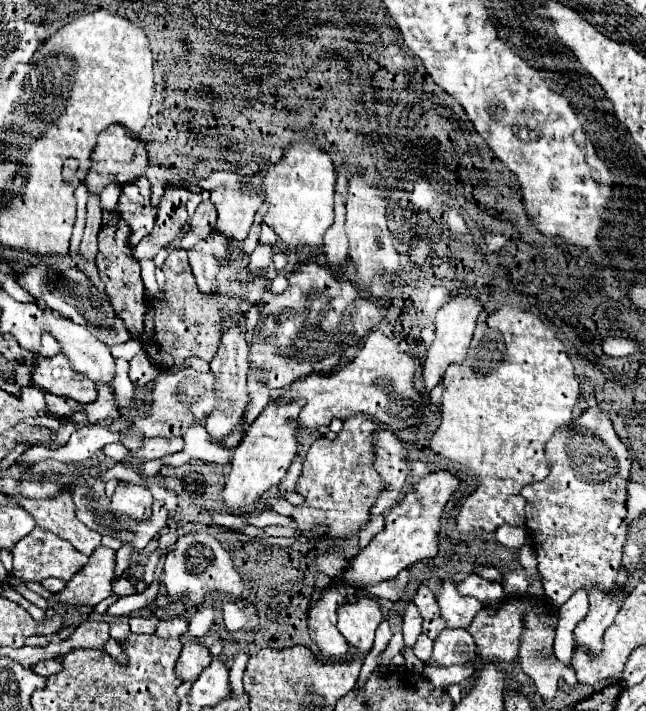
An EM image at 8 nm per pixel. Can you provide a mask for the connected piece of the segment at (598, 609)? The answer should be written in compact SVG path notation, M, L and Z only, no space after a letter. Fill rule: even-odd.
M618 586L618 592L602 592L600 588L590 590L590 610L584 620L578 622L574 630L574 640L578 644L590 646L592 652L598 652L602 646L602 632L614 622L618 608L622 608L626 598L624 586Z

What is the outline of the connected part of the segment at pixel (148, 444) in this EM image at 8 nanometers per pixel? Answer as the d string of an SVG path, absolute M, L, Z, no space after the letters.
M170 436L170 438L146 438L142 448L134 450L134 454L142 460L158 460L168 454L176 454L184 448L184 438L182 436Z

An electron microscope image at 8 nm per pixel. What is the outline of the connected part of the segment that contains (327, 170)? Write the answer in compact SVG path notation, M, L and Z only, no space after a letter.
M312 142L290 146L284 158L266 170L268 212L264 224L276 232L284 246L320 246L326 228L334 222L334 182L334 164L322 148Z

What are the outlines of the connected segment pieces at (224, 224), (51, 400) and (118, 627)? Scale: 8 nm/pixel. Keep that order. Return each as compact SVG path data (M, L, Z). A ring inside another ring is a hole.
M214 188L210 200L218 210L218 230L234 242L242 242L252 226L254 214L262 204L262 194L244 188Z
M44 392L44 398L46 398L46 410L48 414L56 416L56 418L64 418L72 412L72 408L78 404L78 402L72 402L70 398L58 398L50 392Z
M120 616L120 618L112 618L110 620L110 636L114 640L120 642L128 632L130 632L130 628L128 628L128 616Z

